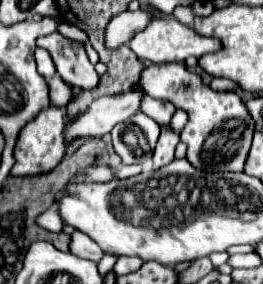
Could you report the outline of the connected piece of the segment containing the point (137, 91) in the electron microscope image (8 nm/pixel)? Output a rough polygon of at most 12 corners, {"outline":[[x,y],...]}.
{"outline":[[142,88],[102,96],[74,122],[66,142],[104,136],[140,110]]}

